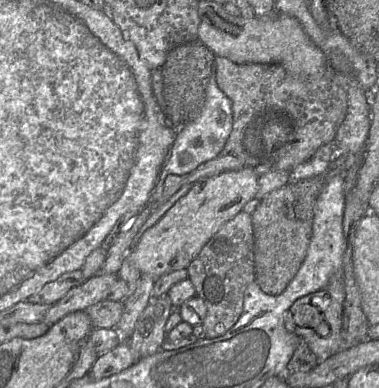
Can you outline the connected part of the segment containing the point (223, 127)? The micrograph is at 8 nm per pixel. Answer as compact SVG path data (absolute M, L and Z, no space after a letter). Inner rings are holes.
M213 65L213 72L208 82L206 89L206 99L201 110L201 113L196 119L186 124L181 128L177 128L177 134L174 143L169 151L168 157L166 158L163 167L158 175L155 189L150 197L148 206L150 206L154 211L147 218L147 220L142 224L138 232L133 238L133 248L143 235L143 233L156 224L159 219L184 195L188 193L193 184L182 185L172 196L167 197L163 201L163 187L166 178L169 175L179 175L184 176L190 172L193 172L201 164L214 159L223 150L225 143L232 131L233 127L233 109L232 101L225 95L225 93L218 87L216 81L216 72ZM183 152L188 152L191 155L191 160L185 165L181 165L179 157ZM165 204L165 205L164 205ZM164 205L160 210L159 208Z

